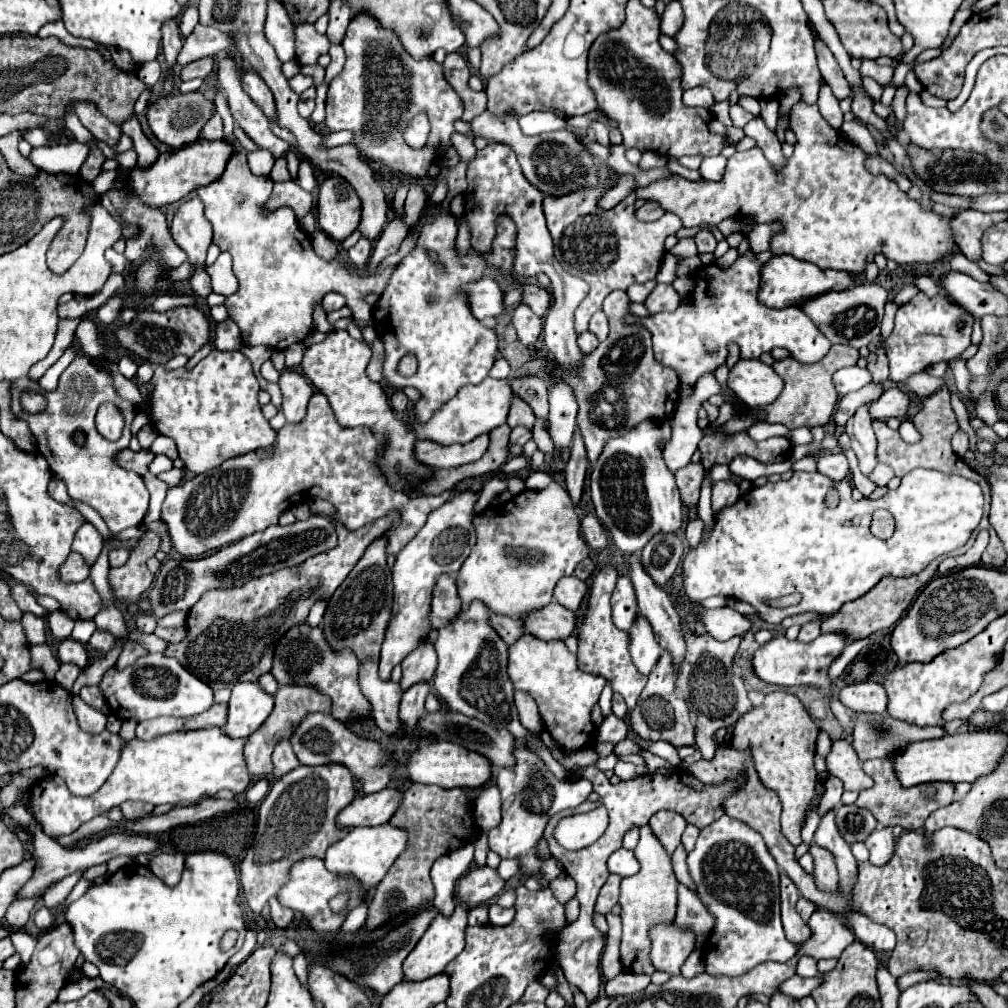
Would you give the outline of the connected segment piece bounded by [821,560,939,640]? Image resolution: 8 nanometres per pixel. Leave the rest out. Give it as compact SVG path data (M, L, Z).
M935 560L925 570L921 570L919 574L913 574L907 578L893 578L893 576L881 578L881 582L873 590L869 590L869 594L865 594L853 602L847 602L837 614L825 618L821 624L821 630L823 632L837 632L837 630L845 632L849 640L859 640L859 638L865 638L869 634L889 630L903 616L903 612L911 606L911 602L917 598L917 594L933 580L933 576L937 574L937 566L939 564Z

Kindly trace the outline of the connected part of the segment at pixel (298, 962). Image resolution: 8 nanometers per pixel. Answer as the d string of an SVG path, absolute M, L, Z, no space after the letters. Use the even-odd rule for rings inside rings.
M299 954L299 956L293 960L293 968L295 968L295 974L297 974L301 986L305 986L305 982L307 982L307 960L305 960L305 956Z

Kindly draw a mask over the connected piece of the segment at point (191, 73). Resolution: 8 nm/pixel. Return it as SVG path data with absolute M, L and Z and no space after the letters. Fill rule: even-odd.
M201 58L201 60L195 60L187 66L181 68L179 72L179 78L181 80L193 80L193 78L205 78L211 74L211 68L213 68L213 58Z

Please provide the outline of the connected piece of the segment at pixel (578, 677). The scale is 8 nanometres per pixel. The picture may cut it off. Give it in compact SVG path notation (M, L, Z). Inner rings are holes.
M523 634L513 646L509 646L507 674L517 690L525 690L535 698L545 732L549 732L555 748L565 756L595 742L597 726L591 720L591 710L599 702L605 678L581 672L565 642L543 642L531 634Z

